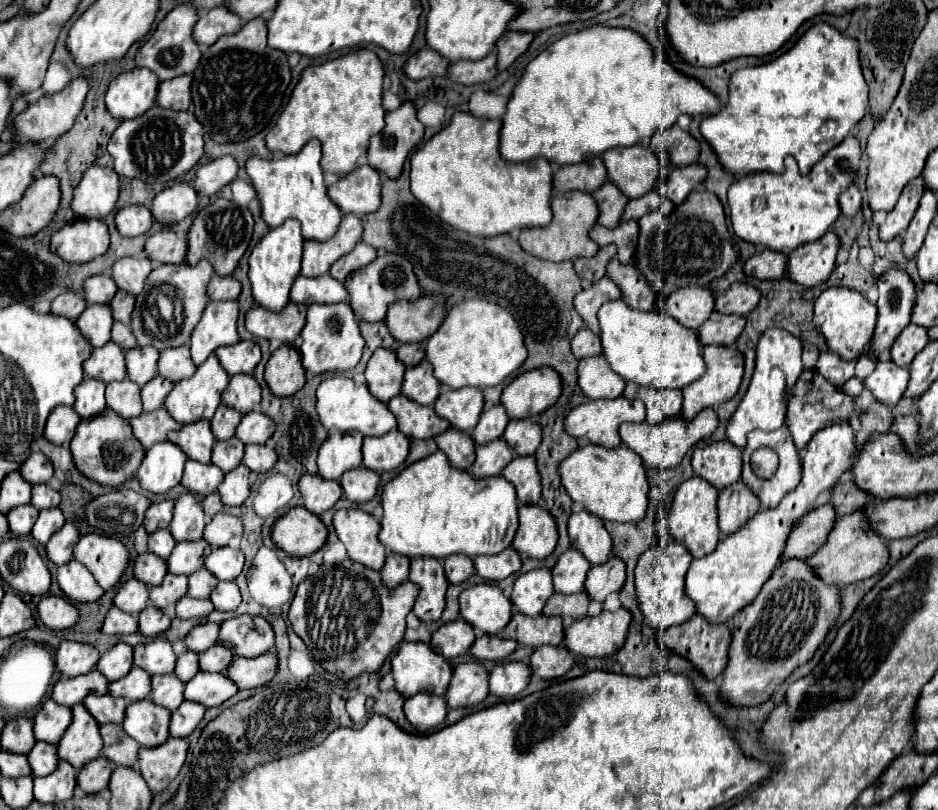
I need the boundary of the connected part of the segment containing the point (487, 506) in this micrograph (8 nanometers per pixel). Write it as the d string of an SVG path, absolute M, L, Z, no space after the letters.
M435 452L395 476L381 494L383 520L379 540L389 552L409 558L451 554L499 554L511 546L519 526L519 504L515 486L501 476L491 480L473 478L471 474L451 468L443 452Z

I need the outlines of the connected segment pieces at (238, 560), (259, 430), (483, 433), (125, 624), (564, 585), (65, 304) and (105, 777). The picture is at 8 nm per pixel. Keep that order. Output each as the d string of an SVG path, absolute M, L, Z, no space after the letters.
M223 546L213 548L213 552L205 560L205 568L213 572L219 580L233 580L241 574L245 564L245 554L239 548Z
M251 410L243 416L235 436L245 444L265 444L273 436L273 432L275 432L275 420L259 410Z
M497 404L497 406L493 406L493 408L489 408L489 410L485 410L481 414L481 420L475 426L475 430L473 430L471 436L473 436L473 440L477 444L487 444L491 440L497 440L497 438L503 436L509 420L511 418L507 416L503 404Z
M113 606L107 612L107 618L103 622L103 632L105 634L133 634L139 630L139 620L133 614L127 614Z
M569 548L559 556L559 562L553 568L553 580L557 592L581 592L585 590L585 578L591 564L583 558L581 552Z
M65 292L61 296L57 296L51 304L51 312L65 316L69 320L77 320L81 316L81 312L87 308L87 302L81 294L77 292Z
M99 756L99 758L91 760L89 764L85 764L83 770L79 770L77 784L89 794L101 792L109 786L111 774L113 774L113 764L105 756Z

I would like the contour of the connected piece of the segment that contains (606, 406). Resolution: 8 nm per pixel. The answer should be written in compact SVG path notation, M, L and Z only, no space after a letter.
M619 396L615 400L589 400L585 404L575 406L567 418L565 418L565 430L575 438L585 438L591 444L601 444L605 448L617 448L621 444L619 440L619 426L623 422L641 422L645 418L645 404L643 400L635 398L629 400L625 396Z

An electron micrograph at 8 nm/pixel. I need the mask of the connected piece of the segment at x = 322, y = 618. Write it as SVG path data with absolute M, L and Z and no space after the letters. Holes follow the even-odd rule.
M347 558L299 584L289 610L289 620L293 630L311 650L313 658L319 660L327 672L349 682L365 672L377 672L399 646L405 636L405 616L413 610L417 594L417 584L405 580L397 588L387 588L379 570ZM321 590L329 590L323 614L317 612Z

